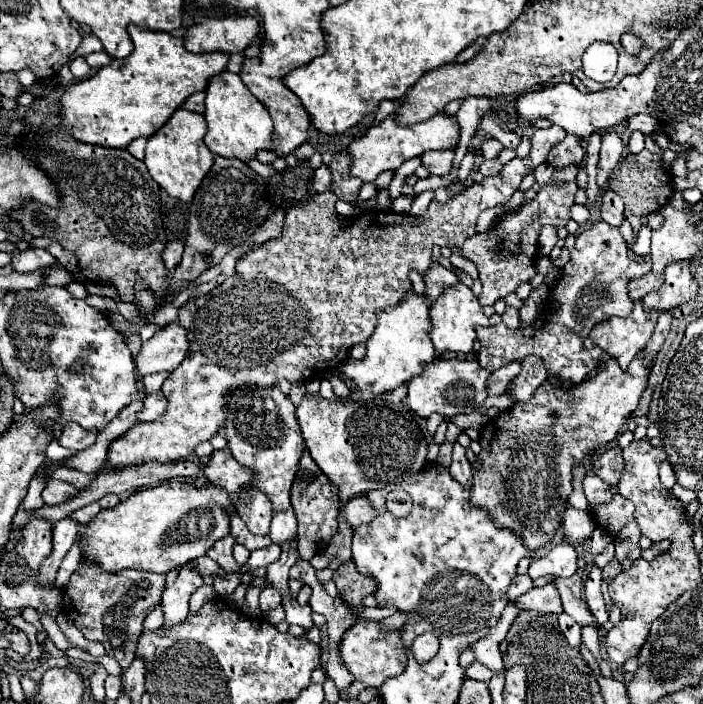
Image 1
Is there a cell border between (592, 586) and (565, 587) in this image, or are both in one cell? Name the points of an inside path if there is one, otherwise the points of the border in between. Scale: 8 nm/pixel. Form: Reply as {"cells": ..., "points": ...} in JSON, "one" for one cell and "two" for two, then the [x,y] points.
{"cells":"two","points":[[585,579],[584,600],[587,602],[587,605],[589,606],[589,611],[591,611],[591,613],[595,616],[597,623],[599,623],[599,627]]}

